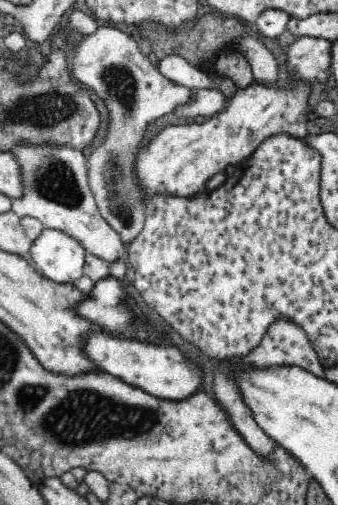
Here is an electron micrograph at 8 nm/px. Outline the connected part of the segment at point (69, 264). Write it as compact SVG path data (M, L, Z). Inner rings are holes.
M45 227L31 241L26 257L51 282L71 284L84 275L85 253L80 242L65 231Z

